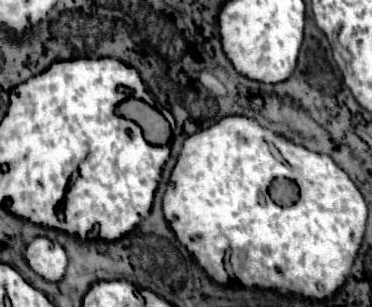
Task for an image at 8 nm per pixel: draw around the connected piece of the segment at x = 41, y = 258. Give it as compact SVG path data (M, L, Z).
M36 237L26 247L26 261L46 281L60 281L64 277L66 263L68 263L62 245L50 241L48 237Z

